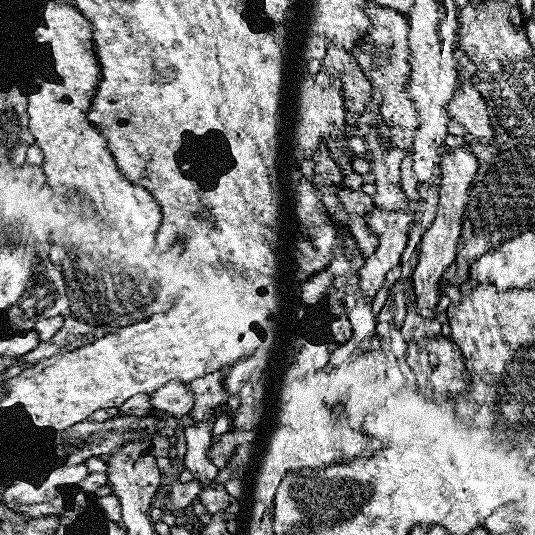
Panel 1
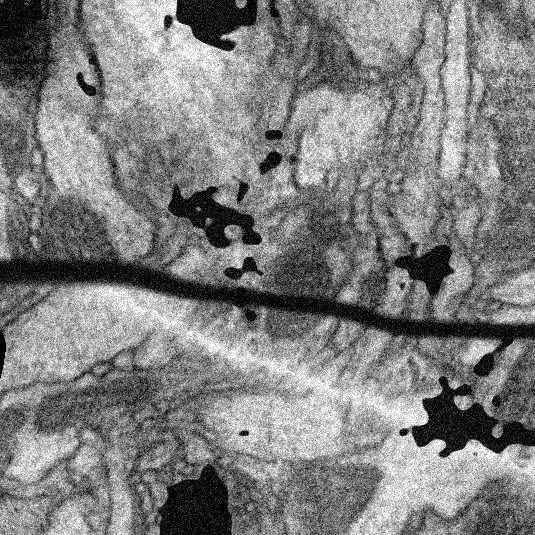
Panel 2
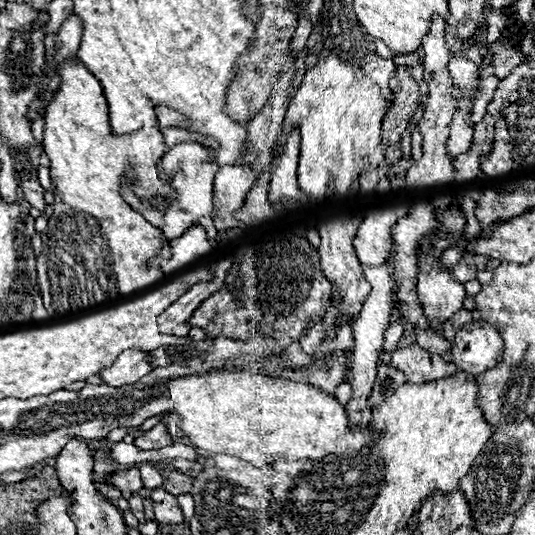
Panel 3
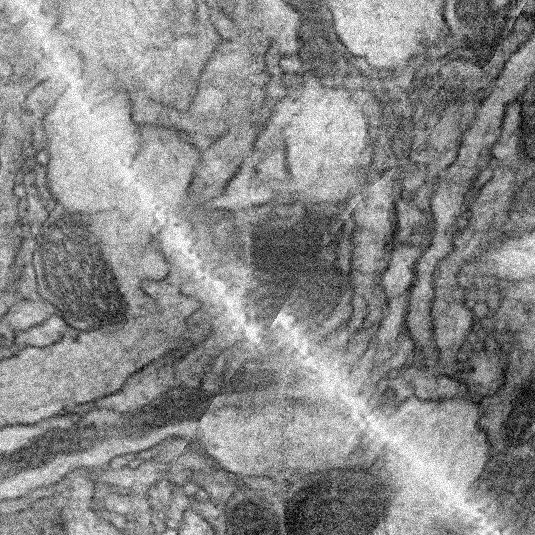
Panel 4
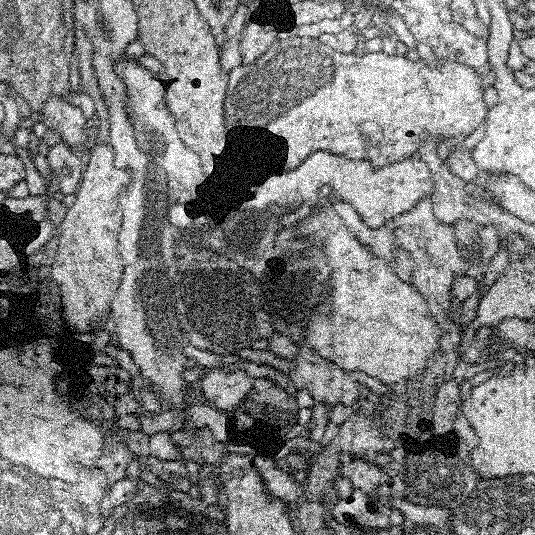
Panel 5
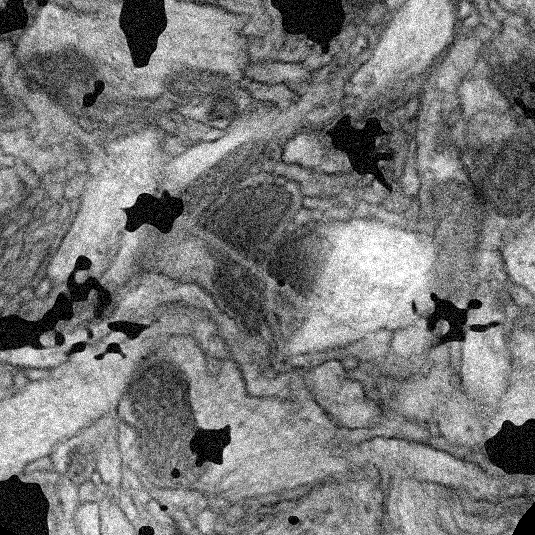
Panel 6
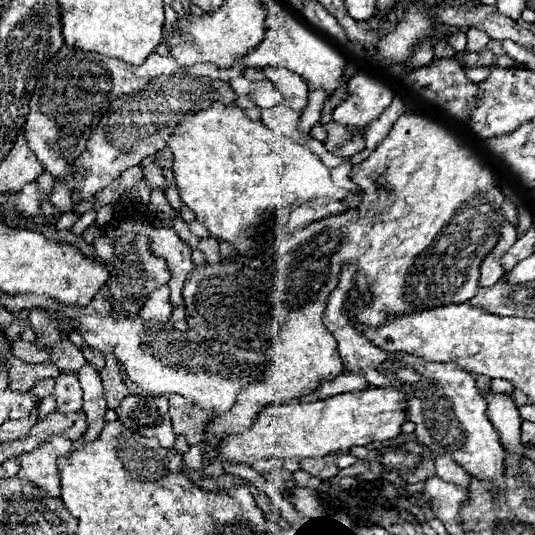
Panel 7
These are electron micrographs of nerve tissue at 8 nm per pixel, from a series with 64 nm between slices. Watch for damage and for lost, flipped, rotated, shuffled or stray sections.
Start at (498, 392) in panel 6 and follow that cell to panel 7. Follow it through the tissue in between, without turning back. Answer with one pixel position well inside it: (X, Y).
(220, 37)

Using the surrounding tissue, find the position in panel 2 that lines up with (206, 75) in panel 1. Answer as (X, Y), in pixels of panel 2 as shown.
(185, 62)

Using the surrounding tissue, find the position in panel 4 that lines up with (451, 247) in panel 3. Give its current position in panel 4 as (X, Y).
(463, 269)

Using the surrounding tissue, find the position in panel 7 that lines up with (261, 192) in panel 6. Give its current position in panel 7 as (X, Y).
(208, 312)

